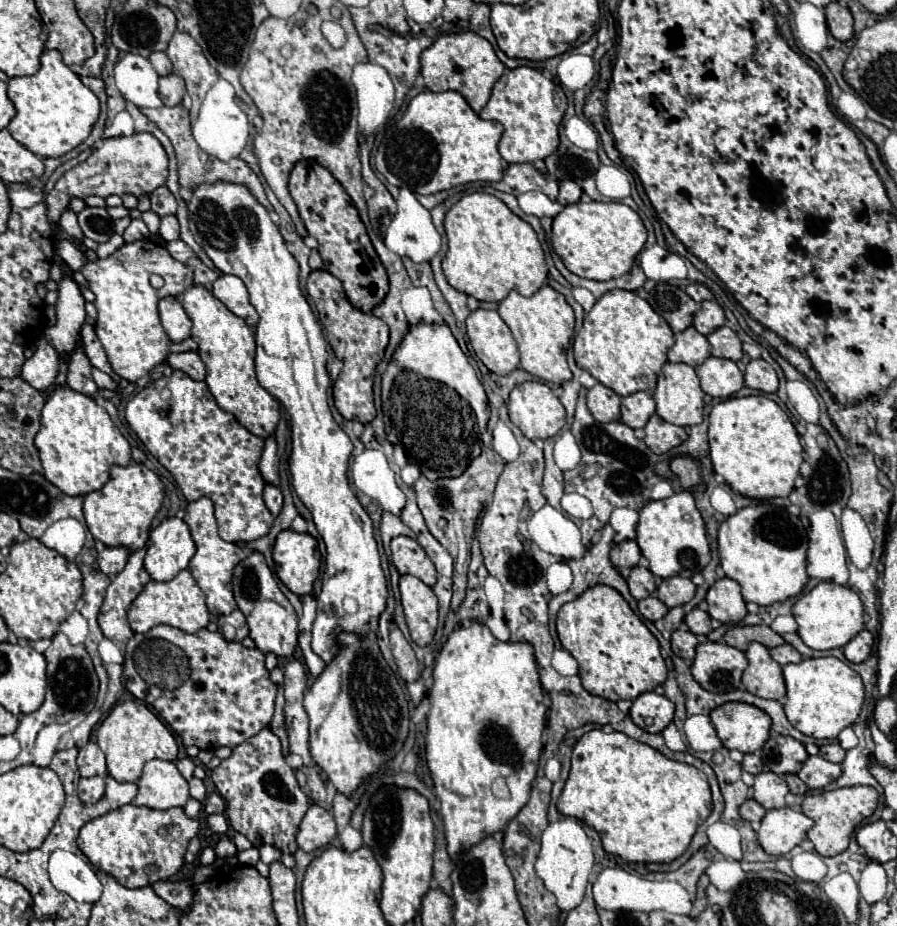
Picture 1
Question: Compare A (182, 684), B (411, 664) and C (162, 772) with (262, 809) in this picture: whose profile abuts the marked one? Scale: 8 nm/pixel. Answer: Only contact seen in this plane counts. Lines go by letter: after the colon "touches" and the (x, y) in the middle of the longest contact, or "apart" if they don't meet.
A: touches (249, 737)
B: apart
C: apart

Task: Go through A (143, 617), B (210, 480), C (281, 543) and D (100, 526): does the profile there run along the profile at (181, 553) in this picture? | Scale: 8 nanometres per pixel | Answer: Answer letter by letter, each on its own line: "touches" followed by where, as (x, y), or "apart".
A: touches (169, 579)
B: apart
C: apart
D: touches (148, 537)

